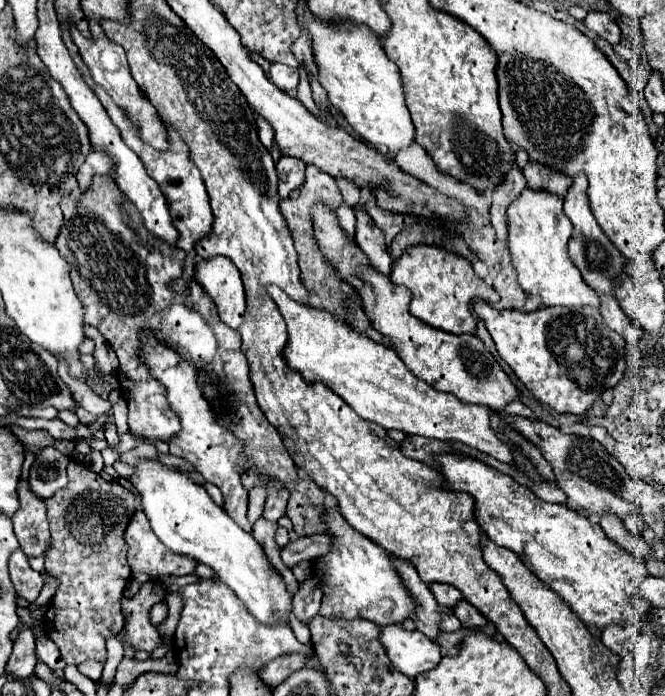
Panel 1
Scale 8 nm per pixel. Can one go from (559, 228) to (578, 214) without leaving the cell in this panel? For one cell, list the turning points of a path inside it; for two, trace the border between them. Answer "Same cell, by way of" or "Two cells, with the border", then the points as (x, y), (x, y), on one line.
Two cells, with the border (564, 197), (563, 212), (565, 216), (569, 217), (573, 225), (573, 233), (568, 243), (568, 253), (575, 265)

